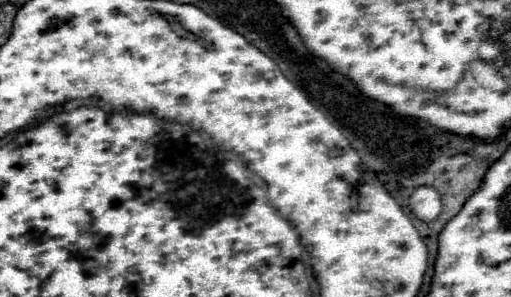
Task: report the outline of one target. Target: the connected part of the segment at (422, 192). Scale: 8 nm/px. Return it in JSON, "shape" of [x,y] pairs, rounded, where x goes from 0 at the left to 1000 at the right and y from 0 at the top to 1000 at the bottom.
{"shape":[[[818,630],[802,663],[806,717],[826,744],[849,744],[861,724],[861,657],[845,630]]]}

